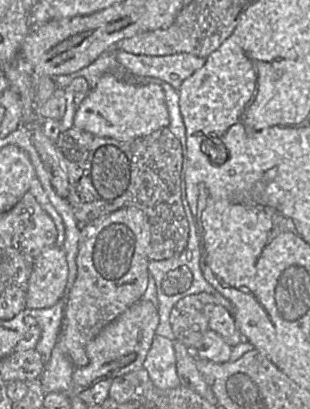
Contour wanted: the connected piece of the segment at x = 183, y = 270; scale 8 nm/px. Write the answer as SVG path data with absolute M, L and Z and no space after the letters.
M193 250L185 251L178 257L171 257L156 261L151 260L148 270L157 289L156 305L158 307L160 321L156 334L159 336L169 338L172 341L177 340L170 324L170 313L174 305L186 296L206 292L211 293L215 295L220 305L225 306L226 308L230 307L230 303L224 299L204 277L201 266L198 263L195 263L195 253Z

